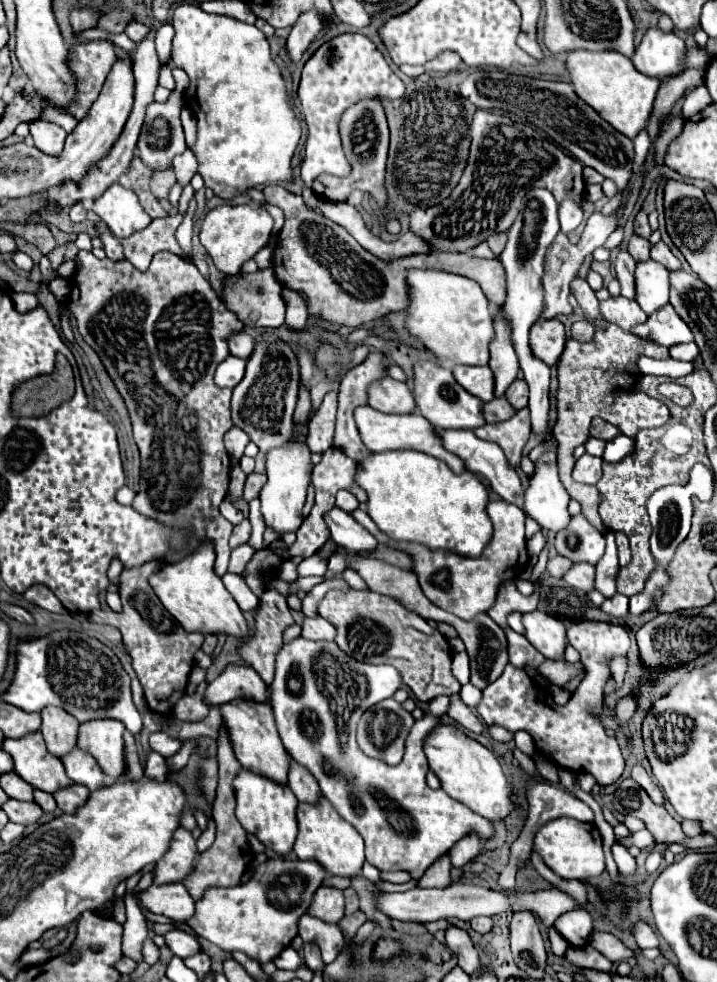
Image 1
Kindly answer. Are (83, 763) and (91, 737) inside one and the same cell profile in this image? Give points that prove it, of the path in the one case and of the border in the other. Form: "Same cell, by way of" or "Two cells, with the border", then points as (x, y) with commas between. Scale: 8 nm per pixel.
Two cells, with the border (77, 747), (80, 747), (80, 750), (91, 754), (96, 759), (98, 766), (107, 776), (108, 782)

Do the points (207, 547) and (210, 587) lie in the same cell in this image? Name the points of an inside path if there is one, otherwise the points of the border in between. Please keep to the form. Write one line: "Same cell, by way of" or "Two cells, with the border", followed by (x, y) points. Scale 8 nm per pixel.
Same cell, by way of (198, 568)

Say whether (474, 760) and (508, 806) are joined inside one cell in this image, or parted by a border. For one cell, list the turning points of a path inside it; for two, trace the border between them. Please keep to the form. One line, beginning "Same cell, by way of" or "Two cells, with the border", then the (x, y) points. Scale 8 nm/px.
Same cell, by way of (481, 775)

